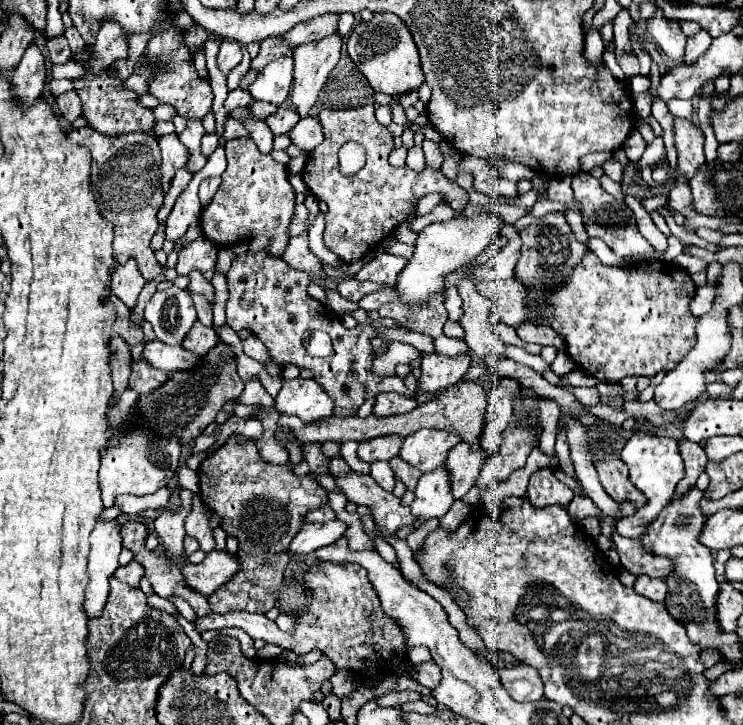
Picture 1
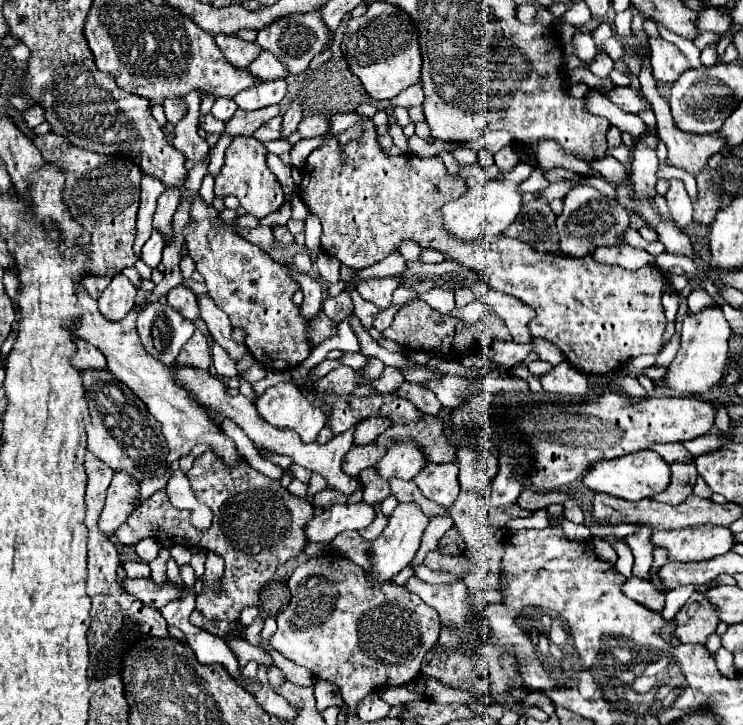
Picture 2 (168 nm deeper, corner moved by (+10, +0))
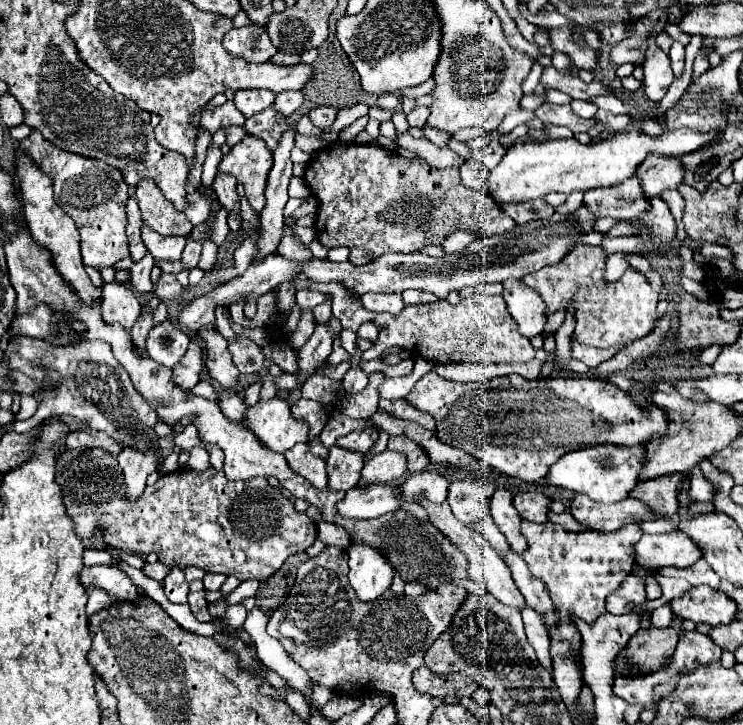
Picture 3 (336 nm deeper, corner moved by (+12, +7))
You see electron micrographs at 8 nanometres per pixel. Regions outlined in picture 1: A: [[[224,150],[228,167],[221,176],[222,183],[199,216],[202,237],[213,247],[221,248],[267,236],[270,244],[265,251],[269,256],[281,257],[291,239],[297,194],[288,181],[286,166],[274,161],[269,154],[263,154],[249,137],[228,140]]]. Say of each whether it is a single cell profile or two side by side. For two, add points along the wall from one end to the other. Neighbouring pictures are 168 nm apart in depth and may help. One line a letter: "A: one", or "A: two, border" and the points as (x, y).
A: one

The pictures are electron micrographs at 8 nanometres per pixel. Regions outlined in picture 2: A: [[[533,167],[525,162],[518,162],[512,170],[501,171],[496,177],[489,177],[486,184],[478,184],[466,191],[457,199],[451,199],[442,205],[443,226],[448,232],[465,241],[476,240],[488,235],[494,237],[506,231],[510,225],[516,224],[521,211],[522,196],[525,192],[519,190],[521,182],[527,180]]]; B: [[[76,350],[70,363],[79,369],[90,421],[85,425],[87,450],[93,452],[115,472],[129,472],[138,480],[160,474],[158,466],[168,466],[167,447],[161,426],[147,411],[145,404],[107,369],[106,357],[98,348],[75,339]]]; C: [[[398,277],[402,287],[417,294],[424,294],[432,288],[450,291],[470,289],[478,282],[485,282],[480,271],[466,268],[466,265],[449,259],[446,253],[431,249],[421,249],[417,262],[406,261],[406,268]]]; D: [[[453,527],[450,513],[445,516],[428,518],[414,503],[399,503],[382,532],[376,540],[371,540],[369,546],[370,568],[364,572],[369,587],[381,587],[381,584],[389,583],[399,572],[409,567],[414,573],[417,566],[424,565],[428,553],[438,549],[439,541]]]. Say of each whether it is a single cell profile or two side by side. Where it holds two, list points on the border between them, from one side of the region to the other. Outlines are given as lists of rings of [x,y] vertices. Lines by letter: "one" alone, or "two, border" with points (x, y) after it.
A: one
B: two, border (79, 369), (88, 367), (106, 369)
C: two, border (448, 258), (441, 262), (418, 261)
D: two, border (431, 518), (423, 529), (420, 543), (409, 566)

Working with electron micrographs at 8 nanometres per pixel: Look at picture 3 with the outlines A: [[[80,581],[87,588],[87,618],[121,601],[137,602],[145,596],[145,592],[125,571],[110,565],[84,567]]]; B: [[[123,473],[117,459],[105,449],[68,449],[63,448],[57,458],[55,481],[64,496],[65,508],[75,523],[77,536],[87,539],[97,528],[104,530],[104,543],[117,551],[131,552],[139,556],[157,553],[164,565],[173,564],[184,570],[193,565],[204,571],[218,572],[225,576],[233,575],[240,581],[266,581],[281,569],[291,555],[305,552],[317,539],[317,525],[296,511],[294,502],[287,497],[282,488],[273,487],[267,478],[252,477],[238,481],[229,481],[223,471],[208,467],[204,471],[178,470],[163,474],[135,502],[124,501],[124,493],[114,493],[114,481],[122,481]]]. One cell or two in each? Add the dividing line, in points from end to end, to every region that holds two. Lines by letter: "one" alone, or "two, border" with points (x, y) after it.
A: two, border (87, 588), (89, 586), (101, 588), (121, 600)
B: one

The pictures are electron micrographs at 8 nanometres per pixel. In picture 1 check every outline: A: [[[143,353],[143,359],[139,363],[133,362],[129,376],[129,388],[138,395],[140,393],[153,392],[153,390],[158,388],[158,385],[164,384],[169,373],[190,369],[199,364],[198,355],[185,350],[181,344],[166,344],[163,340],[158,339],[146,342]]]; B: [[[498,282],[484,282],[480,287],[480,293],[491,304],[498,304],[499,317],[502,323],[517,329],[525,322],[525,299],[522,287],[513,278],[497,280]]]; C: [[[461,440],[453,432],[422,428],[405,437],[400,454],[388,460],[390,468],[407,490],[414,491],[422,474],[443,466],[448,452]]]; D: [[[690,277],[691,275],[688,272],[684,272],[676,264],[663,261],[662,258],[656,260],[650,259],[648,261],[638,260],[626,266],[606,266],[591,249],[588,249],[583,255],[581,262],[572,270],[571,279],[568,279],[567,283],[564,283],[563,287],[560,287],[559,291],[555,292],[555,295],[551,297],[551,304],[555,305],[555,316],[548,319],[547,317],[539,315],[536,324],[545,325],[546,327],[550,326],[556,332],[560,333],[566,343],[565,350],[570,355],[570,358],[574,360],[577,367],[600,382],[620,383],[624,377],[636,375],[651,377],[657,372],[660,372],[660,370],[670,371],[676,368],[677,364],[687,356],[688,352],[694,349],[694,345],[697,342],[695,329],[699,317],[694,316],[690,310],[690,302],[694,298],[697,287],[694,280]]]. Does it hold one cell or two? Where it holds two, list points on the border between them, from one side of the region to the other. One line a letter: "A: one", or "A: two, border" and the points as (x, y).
A: two, border (143, 358), (150, 366), (168, 373)
B: one
C: two, border (399, 455), (411, 463), (423, 472)
D: one

